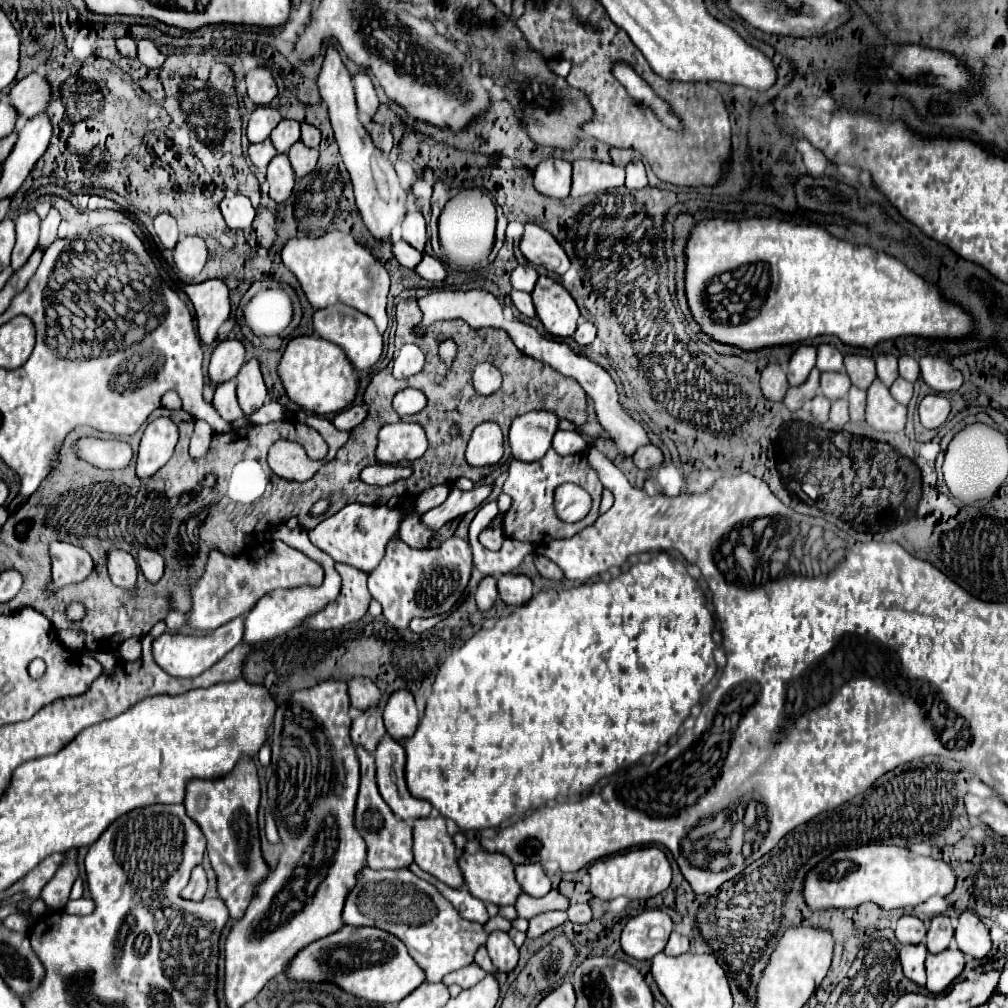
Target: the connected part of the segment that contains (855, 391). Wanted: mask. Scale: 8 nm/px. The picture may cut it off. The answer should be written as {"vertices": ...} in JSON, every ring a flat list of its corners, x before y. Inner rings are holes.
{"vertices":[[850,386,848,390,848,404,850,404,850,420,858,422,864,420,864,390]]}

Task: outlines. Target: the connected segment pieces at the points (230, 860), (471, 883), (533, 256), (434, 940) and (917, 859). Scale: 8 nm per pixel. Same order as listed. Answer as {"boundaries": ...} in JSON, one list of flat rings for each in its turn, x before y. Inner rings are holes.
{"boundaries":[[[242,762,236,766,236,774,224,778,224,782,196,782,188,784,188,798,184,800,186,812,204,830,208,840,208,856,218,878,218,896,224,900,230,918,240,920,250,906,256,888,270,874,270,866,262,856,258,808,260,808,260,784,254,762],[206,796,206,804,200,810,198,800]],[[458,852,458,866,464,874,468,892,482,902,492,902,496,906,506,906,516,902,520,886,514,878,514,864,498,852]],[[536,224,526,226,526,232,520,242,520,250,530,260,530,264,542,266,548,272,562,276,570,268,570,260,564,248,558,244,558,240,548,230]],[[364,866,356,878,356,886,344,902,342,920,350,926,374,926,386,930,402,940,408,954,424,970,426,982,440,982,448,972,468,966,468,962,474,960,478,946,488,938,480,924,464,920,432,884,414,876,408,868,372,870]],[[870,842,850,850,838,850,830,856,828,866,816,866,810,870,802,884,802,898,810,912,856,908,864,902,872,902,882,910,896,910,918,906,930,896,946,896,952,892,954,884,956,876,942,860,912,854,907,847]]]}

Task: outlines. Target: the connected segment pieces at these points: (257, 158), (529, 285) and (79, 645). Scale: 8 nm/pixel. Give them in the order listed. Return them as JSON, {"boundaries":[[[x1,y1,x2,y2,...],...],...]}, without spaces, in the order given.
{"boundaries":[[[266,138,264,142,250,144,248,154,250,154,252,164,254,164,256,168,262,168,262,170,264,170,264,168,268,166,268,162,270,162,270,160,276,156,276,150,274,150,274,146,272,146,270,138]],[[526,264,526,266,516,266,510,274,510,282,512,282,512,288,516,290,522,290,522,292,530,292,536,284,536,278,538,278,538,272,534,266]],[[58,630,60,642,70,648,70,650,82,650,84,648,84,638,86,634,80,630]]]}

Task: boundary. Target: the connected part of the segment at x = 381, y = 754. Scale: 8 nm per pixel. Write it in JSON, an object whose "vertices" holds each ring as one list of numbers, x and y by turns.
{"vertices":[[388,734,376,748,376,782,382,798,392,808,392,812,402,820,426,818,432,810,430,802,418,800,410,794,404,778,406,750,402,742,396,742]]}

